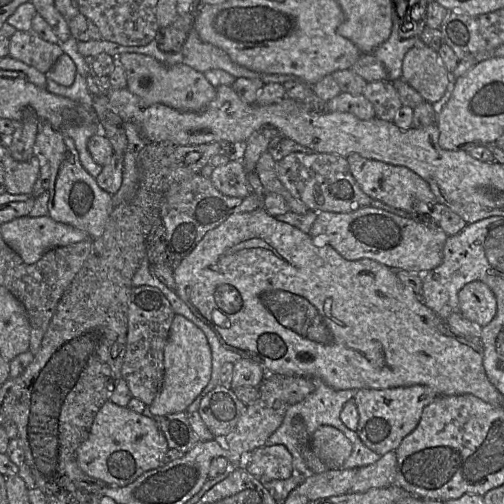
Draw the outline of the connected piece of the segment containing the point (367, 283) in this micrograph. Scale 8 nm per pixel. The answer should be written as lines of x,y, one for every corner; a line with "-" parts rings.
263,207
232,214
207,232
193,251
173,269
173,275
175,293
192,314
215,333
226,349
257,363
266,374
319,378
335,390
387,389
419,384
431,387
438,395
472,394
489,404
503,407
503,397
489,381
483,366
481,338
463,337
453,332
446,321
423,303
419,295
399,280
392,268
366,258
347,260
332,246
314,241
309,234
269,215

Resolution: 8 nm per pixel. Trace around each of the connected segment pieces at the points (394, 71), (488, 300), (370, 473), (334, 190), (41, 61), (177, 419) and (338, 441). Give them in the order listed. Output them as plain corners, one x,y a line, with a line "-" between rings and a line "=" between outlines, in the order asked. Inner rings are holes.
393,5
392,30
390,37
378,46
373,54
383,63
387,71
387,81
393,83
402,77
403,60
407,52
413,47
422,47
425,44
418,36
403,38
402,24
=
481,281
465,284
458,293
459,312
468,320
484,327
497,312
496,297
=
389,451
375,463
358,468
349,492
360,493
393,485
395,483
396,463
396,452
=
292,152
277,161
276,175
294,198
317,213
345,213
371,205
372,198
362,191
351,174
347,159
340,155
=
34,30
16,31
9,39
8,56
46,74
63,54
58,44
43,40
=
186,412
155,416
154,419
171,449
186,453
200,441
190,425
=
322,425
313,432
309,447
327,469
341,468
352,452
352,444
347,437
330,425

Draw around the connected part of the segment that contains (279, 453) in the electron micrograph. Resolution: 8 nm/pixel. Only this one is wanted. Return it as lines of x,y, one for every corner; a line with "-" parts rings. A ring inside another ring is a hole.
265,445
248,455
246,469
262,483
284,480
293,473
292,455
284,445

